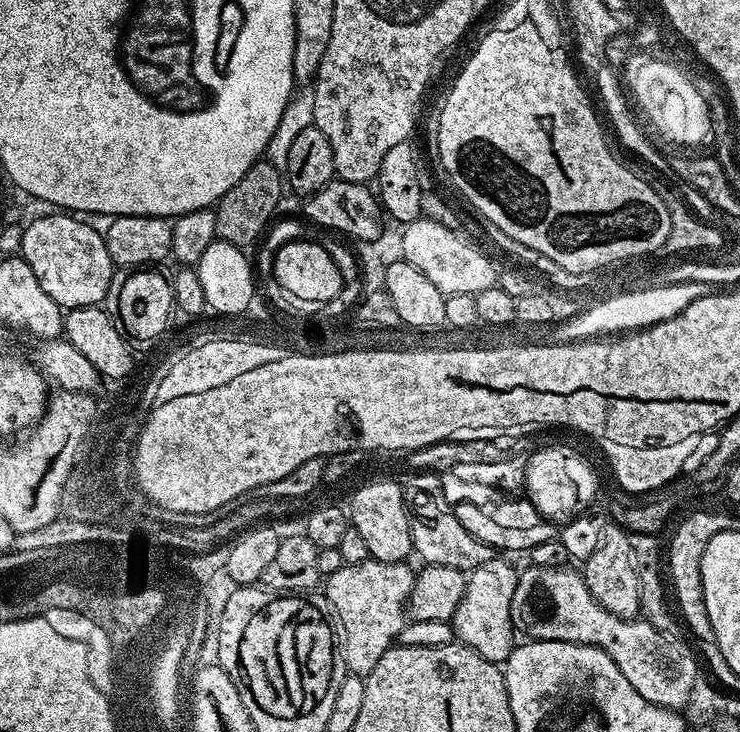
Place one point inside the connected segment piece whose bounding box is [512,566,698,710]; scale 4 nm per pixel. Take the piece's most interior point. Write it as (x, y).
(550, 603)

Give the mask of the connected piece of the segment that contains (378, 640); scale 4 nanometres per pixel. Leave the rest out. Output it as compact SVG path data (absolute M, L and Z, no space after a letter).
M369 558L357 564L345 564L323 581L324 596L328 599L329 606L340 618L340 628L344 631L344 644L350 651L376 654L387 652L393 647L395 640L392 639L404 628L408 595L416 585L416 572L408 569L408 566L404 562L382 562Z

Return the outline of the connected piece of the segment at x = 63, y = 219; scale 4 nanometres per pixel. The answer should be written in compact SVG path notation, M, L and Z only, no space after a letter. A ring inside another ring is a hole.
M56 214L60 216L40 216L37 220L29 219L22 234L21 244L19 248L19 255L28 263L30 270L34 270L34 278L38 278L38 283L42 285L42 290L46 290L46 294L50 294L50 298L54 298L54 302L60 305L61 309L67 310L70 308L91 308L93 306L103 305L104 299L108 296L108 287L112 281L112 273L114 265L110 254L106 250L106 242L103 235L99 231L95 232L88 224L83 224L83 219L77 218L72 214Z

